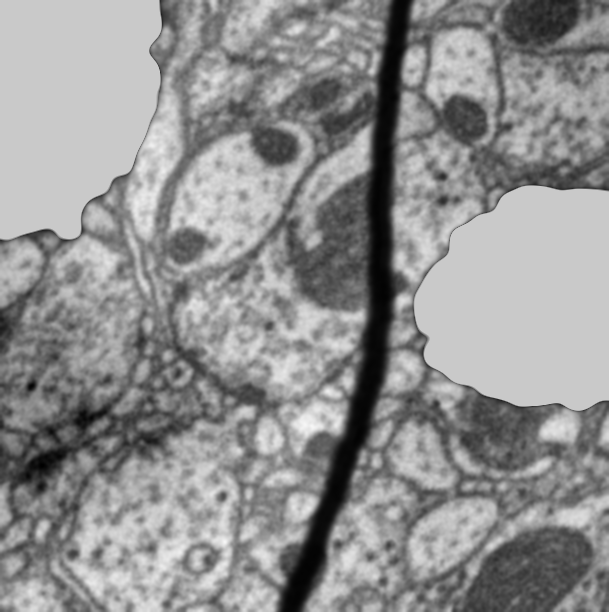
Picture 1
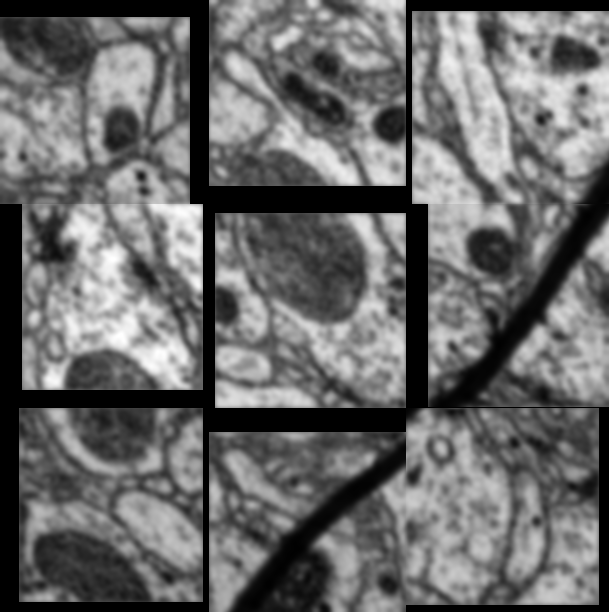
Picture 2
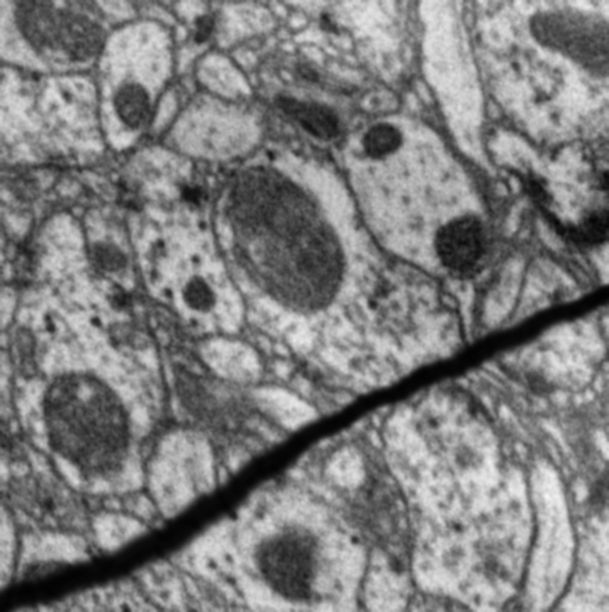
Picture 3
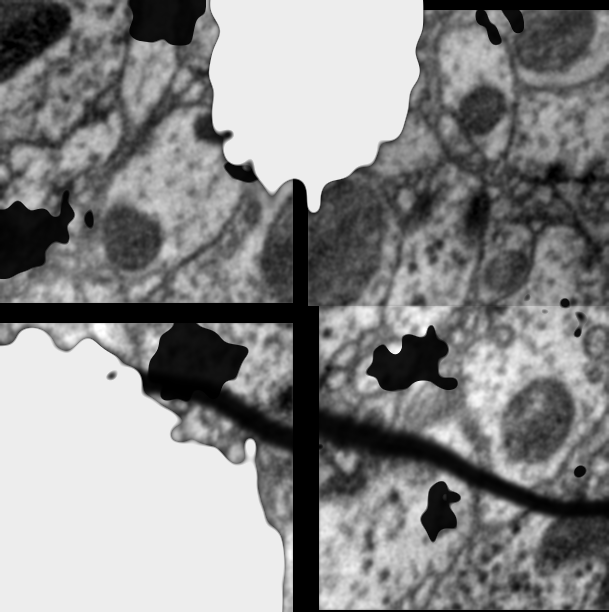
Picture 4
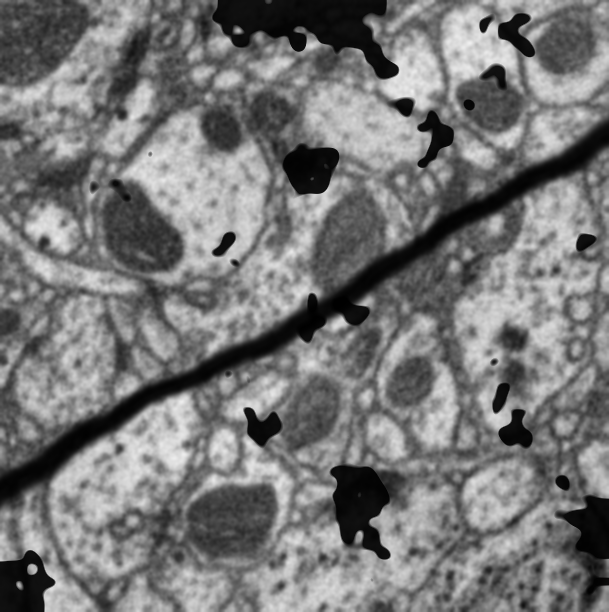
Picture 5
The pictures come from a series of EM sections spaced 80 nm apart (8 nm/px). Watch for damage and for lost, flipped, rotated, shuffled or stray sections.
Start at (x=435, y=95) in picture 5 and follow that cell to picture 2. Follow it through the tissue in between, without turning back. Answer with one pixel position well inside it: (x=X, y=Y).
(x=380, y=333)

